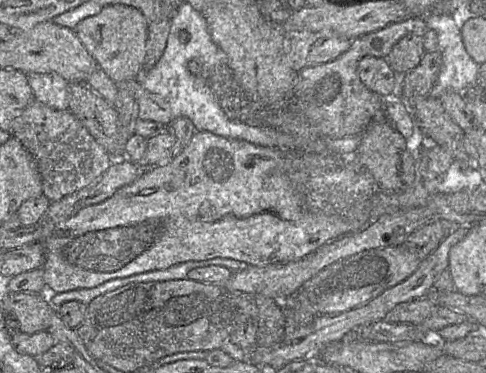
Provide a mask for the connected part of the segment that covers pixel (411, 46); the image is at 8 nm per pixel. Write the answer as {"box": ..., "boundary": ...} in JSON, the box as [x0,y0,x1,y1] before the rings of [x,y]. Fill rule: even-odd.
{"box":[385,33,424,75],"boundary":[[[409,33],[393,46],[385,60],[394,72],[404,75],[418,66],[424,53],[423,35]]]}

